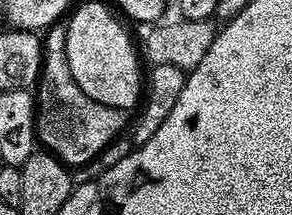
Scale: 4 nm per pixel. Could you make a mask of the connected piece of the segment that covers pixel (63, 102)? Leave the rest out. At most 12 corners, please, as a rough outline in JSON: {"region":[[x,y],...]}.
{"region":[[64,24],[47,30],[36,136],[69,167],[129,128],[68,77]]}

